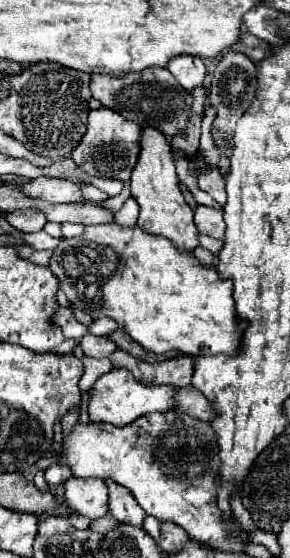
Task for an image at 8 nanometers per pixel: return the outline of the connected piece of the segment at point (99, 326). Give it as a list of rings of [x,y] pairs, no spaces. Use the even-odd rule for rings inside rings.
[[[101,317],[101,319],[95,319],[91,325],[89,325],[89,333],[93,335],[99,335],[99,337],[105,337],[109,331],[117,329],[117,323],[109,317]]]

